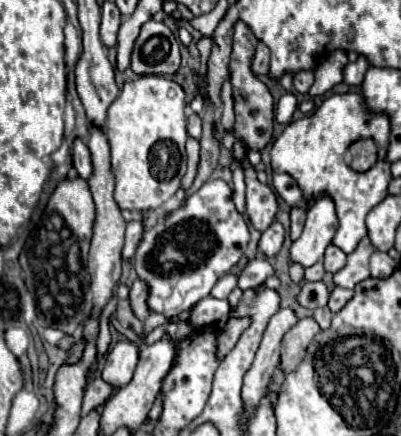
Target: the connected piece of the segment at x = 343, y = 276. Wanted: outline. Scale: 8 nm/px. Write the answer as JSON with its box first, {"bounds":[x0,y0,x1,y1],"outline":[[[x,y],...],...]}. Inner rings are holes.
{"bounds":[333,238,375,288],"outline":[[[363,238],[359,242],[357,250],[347,256],[345,268],[335,272],[335,278],[333,278],[335,284],[343,286],[343,288],[355,288],[359,282],[367,280],[370,277],[369,262],[373,252],[375,252],[375,248],[373,248],[371,240]]]}

